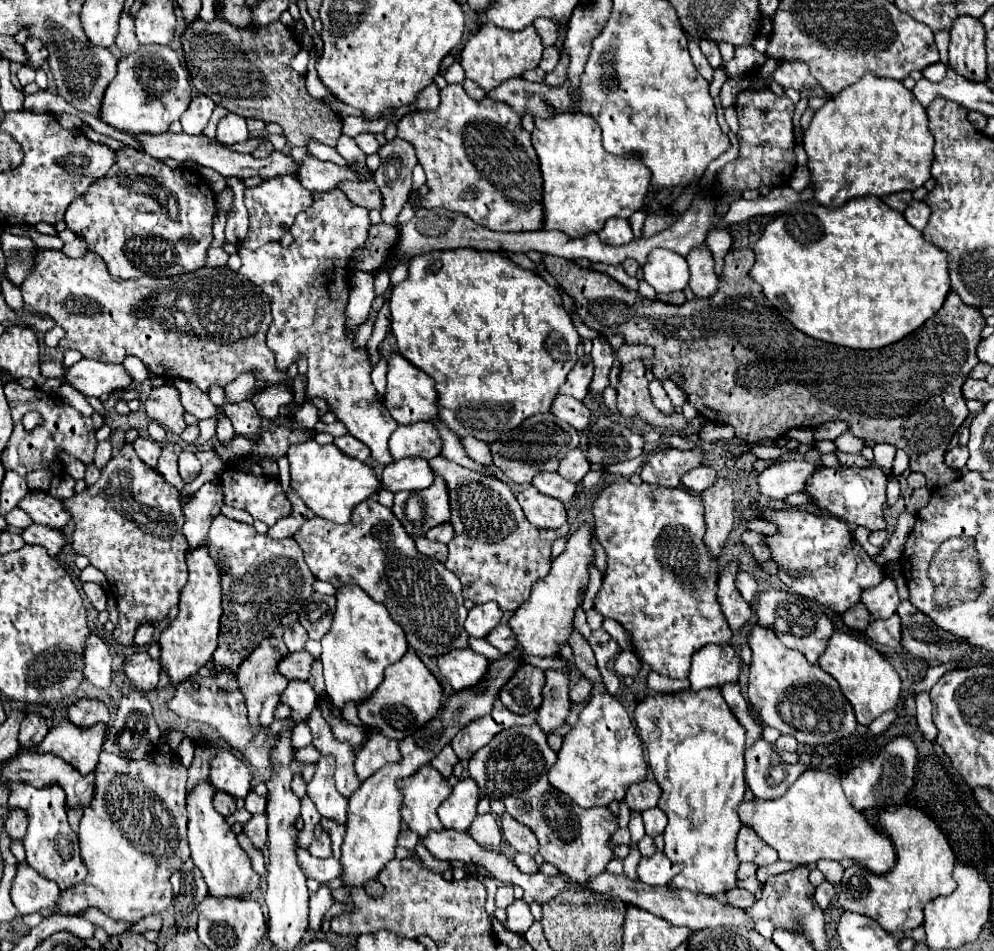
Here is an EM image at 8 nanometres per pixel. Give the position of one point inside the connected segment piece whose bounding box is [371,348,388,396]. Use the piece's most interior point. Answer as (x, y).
(378, 376)

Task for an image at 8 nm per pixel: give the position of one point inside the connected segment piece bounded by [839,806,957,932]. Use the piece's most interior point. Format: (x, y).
(925, 861)

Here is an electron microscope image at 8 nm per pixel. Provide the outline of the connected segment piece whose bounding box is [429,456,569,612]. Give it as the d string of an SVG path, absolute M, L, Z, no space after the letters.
M441 456L431 460L429 464L437 476L445 478L449 492L451 492L449 494L451 496L451 524L455 528L455 536L449 542L449 556L447 556L445 566L453 574L457 574L457 578L461 580L463 598L469 598L473 604L483 604L483 602L495 600L501 610L515 612L529 598L531 586L537 580L547 576L547 572L551 568L551 560L549 560L551 544L557 538L567 536L569 526L565 524L557 530L539 530L533 524L529 524L529 520L521 512L521 506L519 506L515 494L499 478L483 478L481 474L471 472L459 464L453 464Z

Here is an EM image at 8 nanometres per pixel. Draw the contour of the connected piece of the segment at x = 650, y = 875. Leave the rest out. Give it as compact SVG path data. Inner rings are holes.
M657 850L653 856L649 858L641 858L641 864L637 868L639 878L645 884L651 886L663 886L667 884L673 876L677 876L681 872L681 864L673 864L661 850Z

